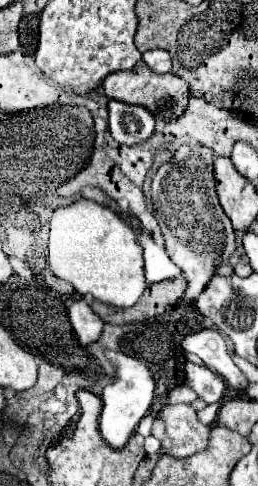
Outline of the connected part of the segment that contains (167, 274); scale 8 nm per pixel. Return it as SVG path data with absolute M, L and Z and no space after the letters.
M120 216L128 226L132 226L132 230L136 232L142 248L144 248L144 270L146 270L146 280L148 282L160 282L160 280L168 280L168 278L176 278L180 276L180 268L168 258L164 246L160 246L152 236L144 236L140 234L132 220L126 216Z

